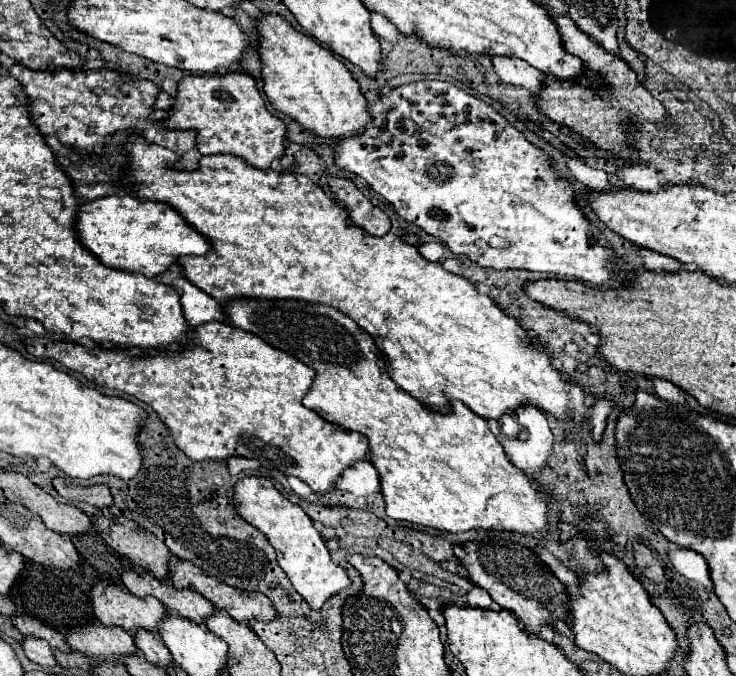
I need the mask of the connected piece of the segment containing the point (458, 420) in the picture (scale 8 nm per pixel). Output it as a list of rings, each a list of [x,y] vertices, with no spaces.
[[[235,299],[225,303],[223,309],[231,315],[229,325],[259,335],[269,345],[285,353],[293,353],[293,357],[315,369],[317,375],[303,399],[303,405],[347,431],[359,431],[369,437],[371,463],[379,471],[385,511],[391,519],[425,525],[443,533],[465,533],[471,529],[495,527],[523,537],[543,537],[547,533],[549,491],[539,483],[535,485],[535,481],[531,481],[507,459],[499,439],[487,427],[487,421],[469,411],[463,403],[455,403],[453,411],[447,415],[423,407],[389,377],[387,363],[377,349],[375,339],[355,325],[355,321],[343,317],[341,311],[303,301],[255,299]]]

